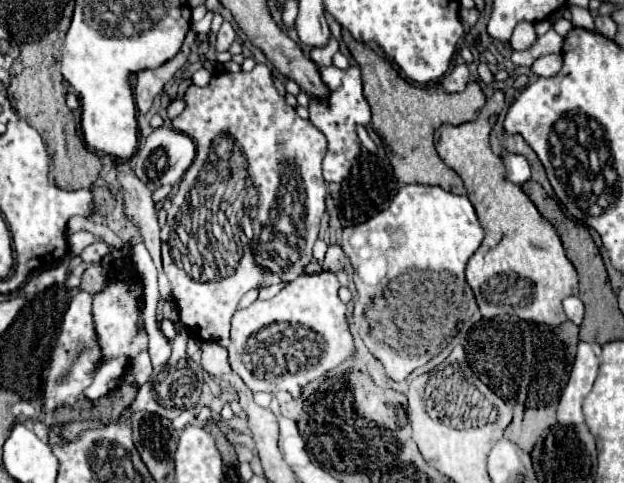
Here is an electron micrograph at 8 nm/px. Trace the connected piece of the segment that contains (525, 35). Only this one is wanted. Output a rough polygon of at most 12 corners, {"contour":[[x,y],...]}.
{"contour":[[522,21],[514,27],[510,45],[514,51],[536,41],[532,23]]}

